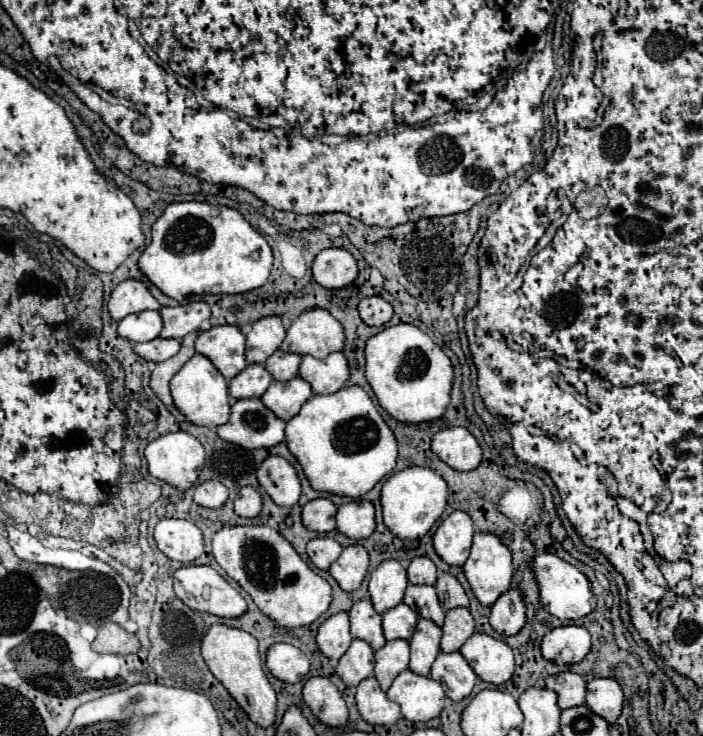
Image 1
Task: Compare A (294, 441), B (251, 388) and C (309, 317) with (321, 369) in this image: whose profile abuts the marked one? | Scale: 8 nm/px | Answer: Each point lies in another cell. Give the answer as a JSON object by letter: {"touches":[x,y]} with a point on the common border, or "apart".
{"A":{"touches":[331,393]},"B":"apart","C":{"touches":[322,357]}}

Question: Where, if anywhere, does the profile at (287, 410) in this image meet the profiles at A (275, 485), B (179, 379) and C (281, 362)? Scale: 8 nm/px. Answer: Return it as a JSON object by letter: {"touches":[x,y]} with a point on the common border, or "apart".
{"A":"apart","B":"apart","C":{"touches":[285,381]}}

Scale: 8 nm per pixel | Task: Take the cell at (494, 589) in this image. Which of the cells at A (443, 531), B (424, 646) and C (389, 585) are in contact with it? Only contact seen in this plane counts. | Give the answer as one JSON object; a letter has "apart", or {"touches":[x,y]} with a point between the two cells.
{"A":{"touches":[469,548]},"B":"apart","C":"apart"}

